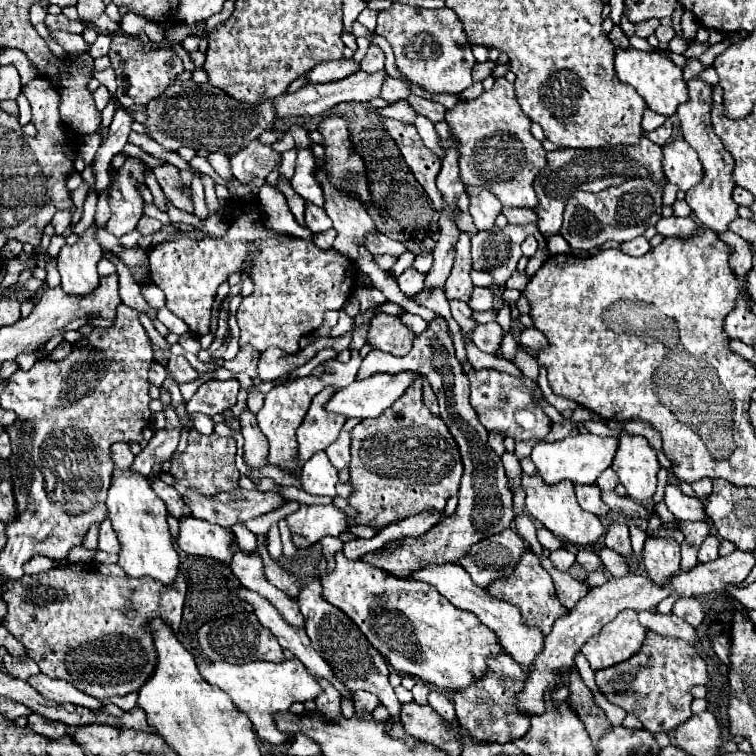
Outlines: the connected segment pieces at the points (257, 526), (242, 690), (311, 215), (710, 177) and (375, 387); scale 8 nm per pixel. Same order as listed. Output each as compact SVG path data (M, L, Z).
M287 501L281 509L275 509L275 511L271 511L271 513L265 513L265 515L261 515L261 517L257 517L257 519L249 519L245 525L247 525L247 529L253 531L255 535L259 535L259 533L267 533L269 527L271 527L273 523L285 519L289 513L297 511L299 507L301 507L299 501Z
M199 659L199 667L201 667L201 675L205 677L205 681L223 689L231 697L235 707L251 719L255 733L273 745L287 743L285 733L277 729L273 715L289 711L289 707L297 701L301 703L311 701L321 693L321 685L317 683L317 679L309 675L303 663L297 659L285 659L281 663L269 663L269 661L259 663L257 661L257 663L245 663L245 665L231 665L227 661L211 663L205 659Z
M307 203L307 207L305 207L305 223L313 233L323 233L323 231L331 229L329 215L325 213L325 209L317 207L313 203Z
M691 79L687 83L687 87L689 87L689 101L679 105L677 115L681 121L685 141L699 153L699 159L705 169L705 177L699 183L699 187L693 187L687 191L685 201L689 203L689 207L693 209L693 213L697 215L699 223L705 229L723 233L729 229L729 223L739 217L739 213L737 213L739 205L733 201L733 187L735 187L735 181L731 175L733 157L729 157L729 151L723 147L723 141L713 133L713 127L711 127L711 117L709 117L709 111L711 111L711 89L709 87L711 85L701 79Z
M375 373L363 381L355 381L345 389L339 389L327 403L329 413L339 413L343 417L379 417L389 409L403 391L411 385L417 373Z

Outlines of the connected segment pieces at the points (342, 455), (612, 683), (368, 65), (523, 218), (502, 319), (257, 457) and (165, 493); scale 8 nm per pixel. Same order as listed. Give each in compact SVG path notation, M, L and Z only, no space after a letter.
M341 431L341 435L337 437L337 441L333 441L333 445L329 445L325 449L325 453L329 455L331 463L341 471L341 469L347 469L349 467L349 443L351 443L351 437L347 431Z
M649 631L637 655L625 663L599 669L595 673L595 683L613 705L623 707L627 713L633 713L647 731L667 733L693 715L691 687L707 683L707 667L699 653L685 641Z
M371 45L359 65L361 65L361 71L365 71L365 73L377 73L383 69L383 63L385 63L383 51L377 45Z
M503 209L503 215L511 225L537 225L537 215L531 209Z
M503 301L503 307L498 311L495 321L501 325L505 337L511 327L511 309L506 301Z
M245 411L241 415L241 435L245 439L245 465L249 469L255 469L255 471L261 471L269 461L267 461L267 453L269 453L269 447L267 447L267 439L265 435L261 433L259 425L257 425L257 419L251 411Z
M151 477L149 481L151 481L151 487L153 487L153 491L157 493L157 497L161 497L161 499L165 501L169 515L173 515L175 519L179 519L179 517L183 517L183 515L189 515L187 505L183 503L183 499L181 499L181 495L177 493L177 489L173 489L173 485L163 483L159 477Z

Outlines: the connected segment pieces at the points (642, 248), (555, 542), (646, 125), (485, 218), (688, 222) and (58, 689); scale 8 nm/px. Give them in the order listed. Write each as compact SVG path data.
M637 237L637 239L631 239L629 243L621 243L619 249L627 255L645 255L645 251L649 251L651 245L645 237Z
M545 527L537 529L537 537L539 537L539 543L545 549L549 549L549 551L555 551L555 549L563 547L563 541L559 541L557 537L553 537L553 533L549 533L549 529L545 529Z
M651 109L645 111L645 115L643 115L643 129L645 129L645 131L653 131L653 129L657 129L657 127L663 125L663 123L665 123L665 117L663 117L663 115L653 113Z
M467 187L467 193L471 195L471 207L469 213L477 225L479 231L489 231L495 227L495 219L501 213L503 205L501 201L483 187Z
M667 217L657 221L655 225L657 233L663 237L679 237L679 239L689 239L697 233L697 223L691 217Z
M41 673L31 677L29 685L33 689L37 689L41 695L45 695L47 699L55 701L55 703L73 703L73 705L81 705L81 707L87 707L87 709L101 709L101 705L103 705L95 697L89 697L87 693L81 693L79 689L75 689L67 681L51 679L51 677L45 677Z

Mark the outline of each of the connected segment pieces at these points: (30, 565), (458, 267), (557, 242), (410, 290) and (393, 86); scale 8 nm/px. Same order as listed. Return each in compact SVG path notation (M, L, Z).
M33 557L27 561L27 567L23 567L23 571L27 575L33 575L33 573L43 573L51 567L53 567L53 561L49 557Z
M461 233L457 245L455 245L455 263L449 273L449 281L445 283L445 295L449 299L457 301L469 301L473 293L473 281L471 281L471 245L469 235Z
M553 235L553 237L545 237L547 239L547 247L549 251L555 255L555 253L571 253L571 247L569 243L561 237L561 235Z
M409 267L409 269L405 269L405 271L403 271L403 275L397 279L397 283L399 283L401 291L403 291L407 297L411 297L411 295L415 295L417 291L421 291L421 289L423 289L425 273L419 273L417 269Z
M385 77L385 85L381 87L381 97L387 101L387 103L395 103L399 99L407 99L409 95L409 85L401 79L393 79L393 77Z

